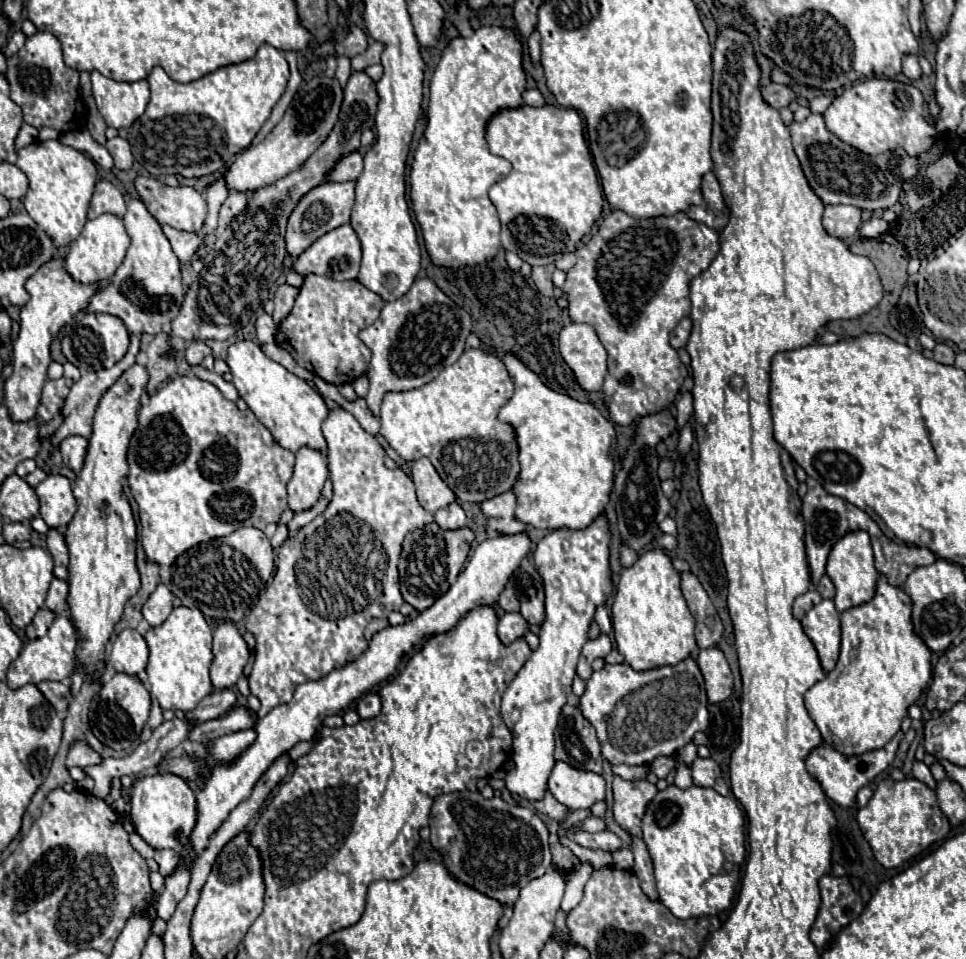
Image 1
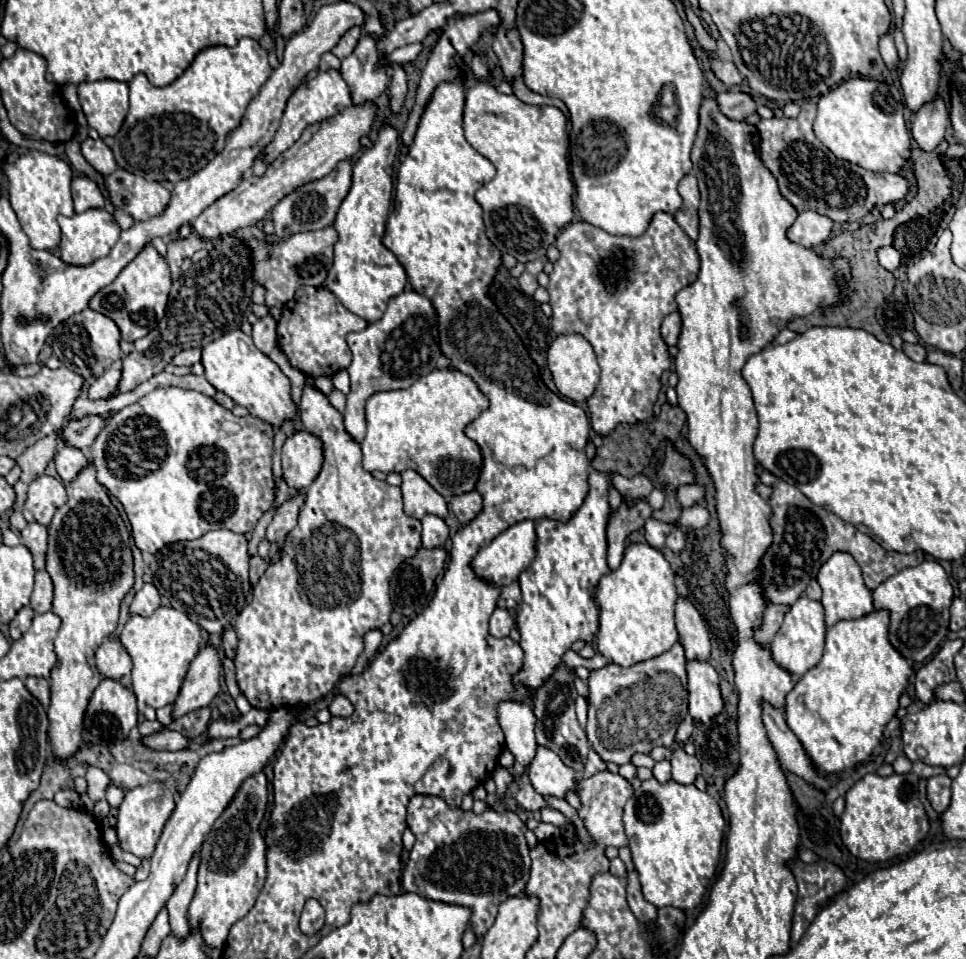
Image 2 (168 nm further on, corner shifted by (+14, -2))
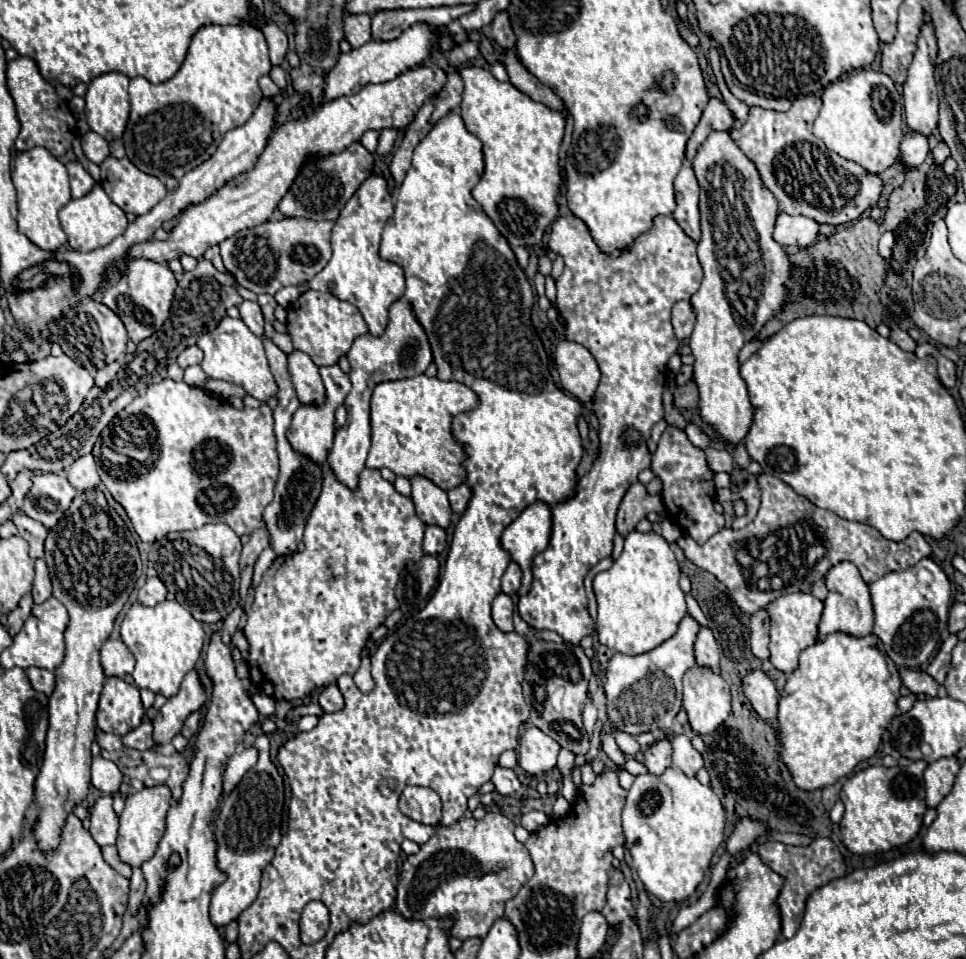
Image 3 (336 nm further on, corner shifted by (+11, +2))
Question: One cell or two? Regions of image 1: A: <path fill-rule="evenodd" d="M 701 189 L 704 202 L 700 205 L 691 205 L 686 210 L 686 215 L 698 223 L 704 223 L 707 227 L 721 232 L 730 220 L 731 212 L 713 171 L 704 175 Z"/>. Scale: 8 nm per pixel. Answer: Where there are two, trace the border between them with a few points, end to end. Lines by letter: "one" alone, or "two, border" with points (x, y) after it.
A: one

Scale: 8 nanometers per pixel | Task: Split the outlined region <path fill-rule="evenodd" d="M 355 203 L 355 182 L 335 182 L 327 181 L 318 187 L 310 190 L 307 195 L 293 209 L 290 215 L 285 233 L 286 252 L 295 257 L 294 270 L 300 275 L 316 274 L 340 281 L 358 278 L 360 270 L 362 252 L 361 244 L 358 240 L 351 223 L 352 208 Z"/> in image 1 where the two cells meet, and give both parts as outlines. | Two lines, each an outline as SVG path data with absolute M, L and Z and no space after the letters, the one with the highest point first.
M329 180L327 183L314 187L307 195L302 197L302 200L296 205L290 215L285 233L286 252L291 257L298 258L322 235L337 229L340 225L349 223L354 203L355 182L335 182Z
M351 223L322 235L293 265L300 275L316 274L340 281L358 278L361 244Z

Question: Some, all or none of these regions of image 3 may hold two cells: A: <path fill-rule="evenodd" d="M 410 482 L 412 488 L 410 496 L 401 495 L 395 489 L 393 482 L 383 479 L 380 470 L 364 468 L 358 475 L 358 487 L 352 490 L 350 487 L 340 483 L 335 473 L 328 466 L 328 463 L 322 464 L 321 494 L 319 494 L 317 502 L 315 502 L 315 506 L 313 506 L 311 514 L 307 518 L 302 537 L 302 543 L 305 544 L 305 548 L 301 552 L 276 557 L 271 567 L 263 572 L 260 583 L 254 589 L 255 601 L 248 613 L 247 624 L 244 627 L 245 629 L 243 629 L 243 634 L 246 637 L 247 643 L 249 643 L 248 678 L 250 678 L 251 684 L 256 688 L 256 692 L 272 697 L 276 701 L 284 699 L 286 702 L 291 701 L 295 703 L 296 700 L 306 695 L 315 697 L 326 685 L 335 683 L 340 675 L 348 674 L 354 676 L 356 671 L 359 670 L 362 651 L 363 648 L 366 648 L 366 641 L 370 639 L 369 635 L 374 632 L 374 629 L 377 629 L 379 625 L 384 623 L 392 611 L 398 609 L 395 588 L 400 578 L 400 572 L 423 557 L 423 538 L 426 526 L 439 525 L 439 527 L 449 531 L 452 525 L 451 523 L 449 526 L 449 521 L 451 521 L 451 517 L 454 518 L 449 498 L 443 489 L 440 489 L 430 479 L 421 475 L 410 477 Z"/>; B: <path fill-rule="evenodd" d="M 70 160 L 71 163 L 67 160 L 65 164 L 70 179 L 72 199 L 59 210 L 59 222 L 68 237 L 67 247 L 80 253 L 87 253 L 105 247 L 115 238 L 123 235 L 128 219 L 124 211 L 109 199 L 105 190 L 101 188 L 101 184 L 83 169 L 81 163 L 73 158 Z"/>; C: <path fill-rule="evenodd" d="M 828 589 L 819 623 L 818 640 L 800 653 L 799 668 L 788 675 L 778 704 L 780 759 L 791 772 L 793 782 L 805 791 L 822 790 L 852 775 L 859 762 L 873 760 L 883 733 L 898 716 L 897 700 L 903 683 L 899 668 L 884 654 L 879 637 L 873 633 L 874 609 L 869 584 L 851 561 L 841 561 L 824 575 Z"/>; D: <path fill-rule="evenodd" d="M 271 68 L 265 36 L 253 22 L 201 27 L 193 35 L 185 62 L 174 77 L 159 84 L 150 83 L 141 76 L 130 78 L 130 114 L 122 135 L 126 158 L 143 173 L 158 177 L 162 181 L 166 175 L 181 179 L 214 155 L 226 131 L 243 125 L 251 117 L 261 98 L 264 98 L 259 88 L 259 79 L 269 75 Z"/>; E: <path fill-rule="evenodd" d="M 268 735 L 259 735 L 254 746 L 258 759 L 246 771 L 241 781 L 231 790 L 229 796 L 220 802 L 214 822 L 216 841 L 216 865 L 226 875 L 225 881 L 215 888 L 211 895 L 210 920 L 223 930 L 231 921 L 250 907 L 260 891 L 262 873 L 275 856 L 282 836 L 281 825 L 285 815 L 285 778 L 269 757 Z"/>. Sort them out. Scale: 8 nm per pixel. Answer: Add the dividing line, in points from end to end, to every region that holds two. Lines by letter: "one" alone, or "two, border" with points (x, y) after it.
A: two, border (410, 496), (414, 512), (426, 525)
B: two, border (98, 183), (82, 196), (72, 198)
C: two, border (872, 632), (861, 636), (854, 636), (847, 632), (835, 631), (818, 640)
D: one
E: one

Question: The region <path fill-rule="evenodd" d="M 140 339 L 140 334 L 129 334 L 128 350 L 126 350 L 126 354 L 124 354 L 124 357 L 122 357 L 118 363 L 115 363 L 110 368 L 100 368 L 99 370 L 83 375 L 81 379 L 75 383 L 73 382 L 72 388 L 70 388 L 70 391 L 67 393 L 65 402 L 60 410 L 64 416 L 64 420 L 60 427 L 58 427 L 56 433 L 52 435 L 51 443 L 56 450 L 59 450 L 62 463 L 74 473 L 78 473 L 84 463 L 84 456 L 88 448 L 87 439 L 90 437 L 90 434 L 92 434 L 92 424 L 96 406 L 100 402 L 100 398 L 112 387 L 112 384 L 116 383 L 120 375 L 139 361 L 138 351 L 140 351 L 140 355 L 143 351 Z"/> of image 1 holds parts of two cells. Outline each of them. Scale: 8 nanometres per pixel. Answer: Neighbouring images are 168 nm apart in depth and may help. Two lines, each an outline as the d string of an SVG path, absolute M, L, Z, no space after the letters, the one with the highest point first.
M129 334L128 350L126 350L126 354L124 354L124 357L122 357L118 363L115 363L110 368L100 368L99 370L87 373L75 383L73 382L72 388L70 388L70 391L67 393L65 402L63 406L61 406L60 410L64 416L64 420L60 427L58 427L56 433L51 437L51 443L55 449L57 449L59 441L62 441L62 438L77 435L84 437L87 440L90 437L90 434L92 434L92 424L96 412L96 406L100 402L100 398L102 398L104 393L112 387L112 384L116 383L116 380L119 379L120 375L122 375L124 371L127 371L128 368L132 367L134 363L139 361L140 358L138 358L138 351L140 351L140 355L143 351L140 339L140 334Z
M72 435L62 438L56 450L61 454L62 463L74 473L78 473L82 469L87 448L88 441L84 437Z

